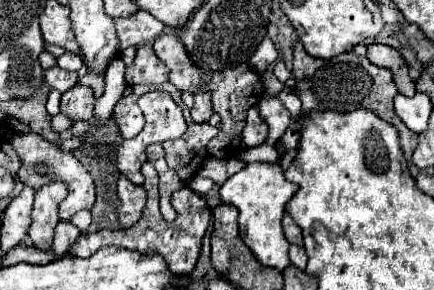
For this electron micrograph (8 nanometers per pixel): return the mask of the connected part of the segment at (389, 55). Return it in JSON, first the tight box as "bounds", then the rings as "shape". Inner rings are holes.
{"bounds":[368,44,416,96],"shape":[[[370,44],[368,46],[368,60],[372,64],[378,64],[378,66],[384,66],[384,68],[392,70],[394,82],[396,82],[400,94],[404,94],[404,96],[414,96],[416,94],[414,82],[408,76],[408,64],[404,62],[404,58],[398,50],[394,50],[386,44]]]}

